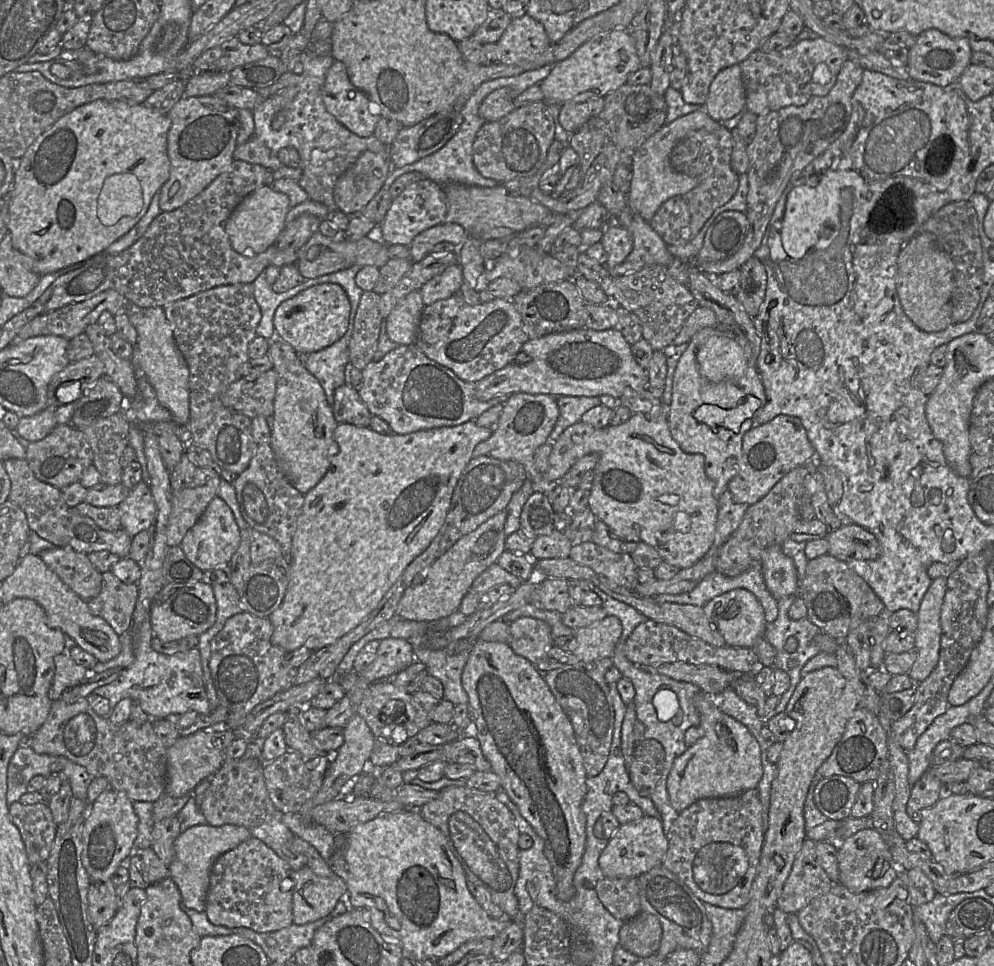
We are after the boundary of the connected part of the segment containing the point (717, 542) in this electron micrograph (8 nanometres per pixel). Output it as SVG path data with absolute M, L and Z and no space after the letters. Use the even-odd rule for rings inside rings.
M728 490L722 493L718 498L718 517L714 543L706 552L706 556L717 557L719 548L738 528L749 506L735 502Z

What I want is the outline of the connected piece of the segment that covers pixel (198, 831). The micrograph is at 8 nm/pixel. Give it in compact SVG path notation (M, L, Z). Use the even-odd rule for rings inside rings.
M197 825L181 832L174 842L174 858L168 866L169 877L176 883L182 903L189 909L204 912L210 885L210 873L216 860L252 836L251 830L238 825Z

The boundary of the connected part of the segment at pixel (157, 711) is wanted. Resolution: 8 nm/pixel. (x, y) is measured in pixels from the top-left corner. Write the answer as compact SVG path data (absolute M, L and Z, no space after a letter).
M231 582L216 583L212 585L212 589L216 600L216 620L214 624L198 636L199 642L197 647L172 655L159 653L151 646L153 632L150 622L150 609L154 599L145 598L143 602L140 600L136 601L131 626L119 636L122 647L121 652L115 658L107 662L97 662L92 669L87 670L93 674L102 674L110 669L119 669L119 676L115 680L109 684L96 688L93 691L94 694L109 700L110 713L114 706L123 698L131 698L133 701L137 701L141 709L153 720L159 718L175 720L176 717L189 711L197 711L202 714L211 713L211 706L206 694L203 679L203 670L210 670L210 643L213 637L223 628L228 618L243 611L241 608L239 593Z

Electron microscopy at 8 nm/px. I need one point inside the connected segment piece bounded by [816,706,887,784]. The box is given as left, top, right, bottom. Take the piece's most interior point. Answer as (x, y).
(858, 755)

